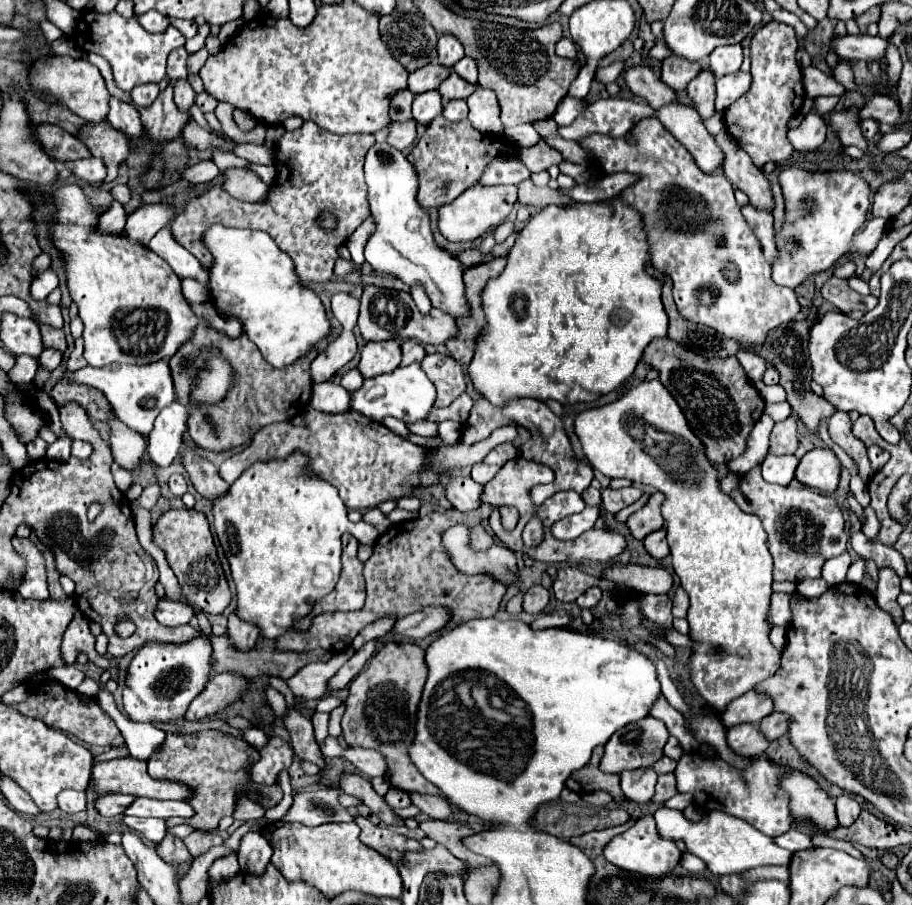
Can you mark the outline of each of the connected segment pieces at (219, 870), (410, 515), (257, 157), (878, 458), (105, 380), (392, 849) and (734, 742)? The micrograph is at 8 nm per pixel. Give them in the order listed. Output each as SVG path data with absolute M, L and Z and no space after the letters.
M232 853L228 857L214 861L214 865L210 867L210 879L232 879L238 871L240 871L238 857L236 853Z
M395 508L391 513L387 515L388 519L394 523L400 523L404 521L408 521L410 519L417 518L419 516L419 512L409 512L400 508Z
M234 145L232 153L252 163L262 163L262 165L274 163L274 151L268 149L266 145Z
M878 445L868 447L868 457L870 457L870 463L872 463L874 471L880 471L886 465L886 461L890 459L890 455L886 455L886 451L880 449Z
M166 361L150 363L146 367L132 367L132 365L106 365L102 369L84 367L76 373L64 373L64 379L90 383L92 387L98 387L110 401L118 419L122 419L122 423L126 423L130 429L144 435L152 431L154 419L158 417L158 413L176 399L174 385L170 379L170 367Z
M354 817L354 821L358 823L358 827L362 829L360 833L360 841L372 849L376 849L378 853L382 853L384 857L388 857L390 861L398 861L402 859L402 851L408 849L408 839L400 833L390 831L388 827L378 827L374 825L370 819L366 817Z
M740 723L728 729L728 745L732 747L734 753L750 757L750 755L760 755L768 749L770 741L758 731L760 727L756 723Z

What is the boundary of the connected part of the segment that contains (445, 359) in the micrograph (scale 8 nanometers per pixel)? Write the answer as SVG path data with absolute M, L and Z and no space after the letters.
M432 353L422 361L422 369L436 387L434 407L448 407L456 397L466 391L466 373L458 361L450 355Z

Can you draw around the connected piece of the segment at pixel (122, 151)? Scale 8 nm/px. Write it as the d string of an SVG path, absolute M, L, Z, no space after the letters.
M102 121L96 125L88 125L80 133L80 139L86 143L86 147L94 157L104 159L107 171L104 183L112 183L118 175L118 165L128 155L128 137L122 135L120 131L114 131L110 123Z

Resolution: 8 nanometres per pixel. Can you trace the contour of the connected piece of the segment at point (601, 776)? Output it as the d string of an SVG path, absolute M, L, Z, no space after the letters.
M596 747L592 753L592 759L588 761L586 767L582 767L580 771L576 771L568 781L566 787L578 795L586 795L592 791L608 791L618 803L624 801L624 795L620 791L620 783L618 783L618 775L608 775L600 771L600 759L602 759L602 747Z

